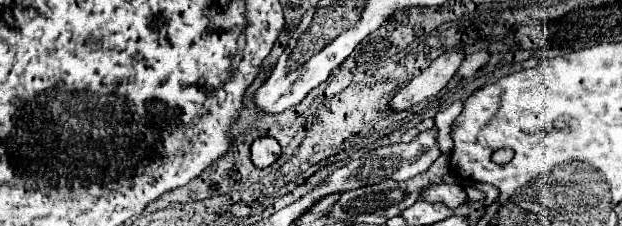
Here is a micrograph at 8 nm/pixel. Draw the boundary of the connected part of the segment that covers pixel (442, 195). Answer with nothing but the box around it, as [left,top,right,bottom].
[422,183,468,208]

